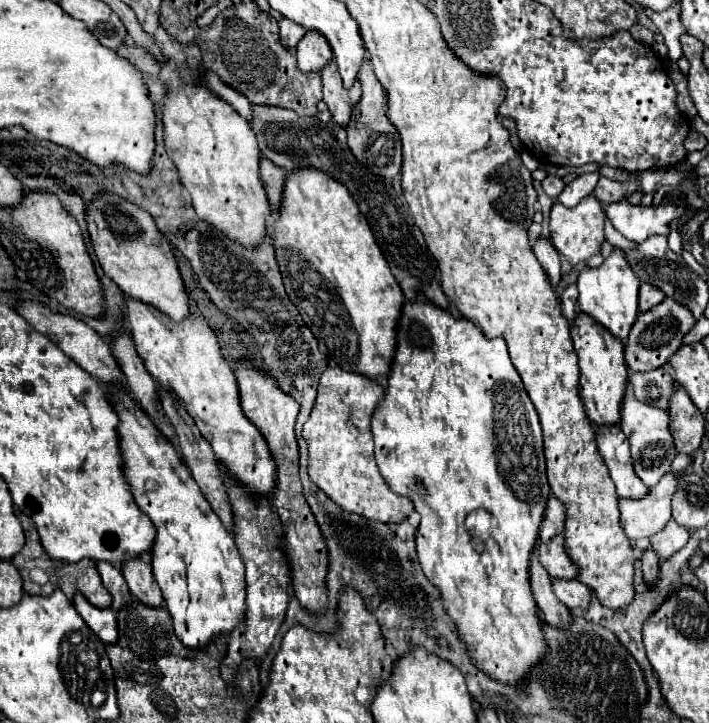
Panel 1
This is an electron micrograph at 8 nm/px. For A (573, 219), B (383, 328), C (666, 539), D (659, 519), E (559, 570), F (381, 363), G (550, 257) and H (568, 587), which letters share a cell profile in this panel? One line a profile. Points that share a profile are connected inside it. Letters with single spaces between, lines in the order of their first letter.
A
B F
C
D
E
G
H

